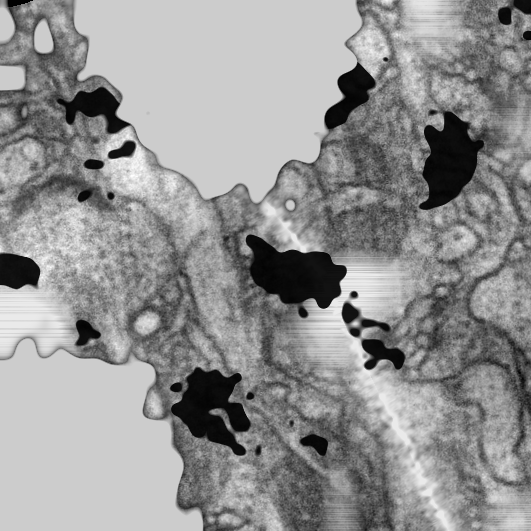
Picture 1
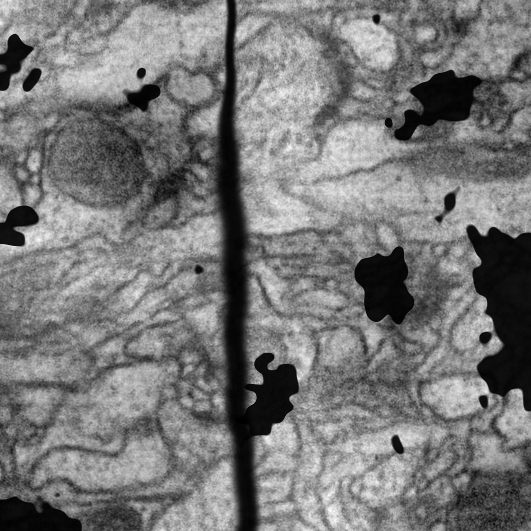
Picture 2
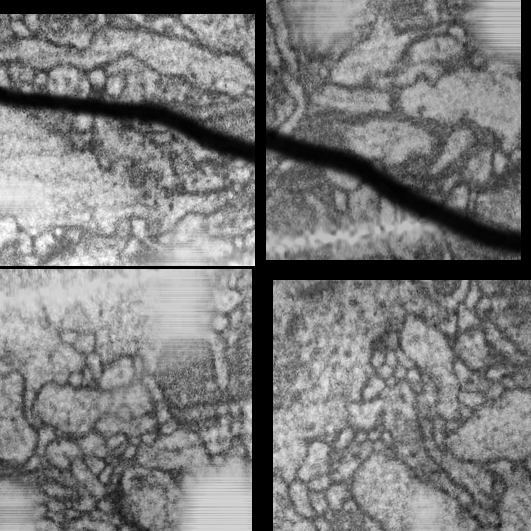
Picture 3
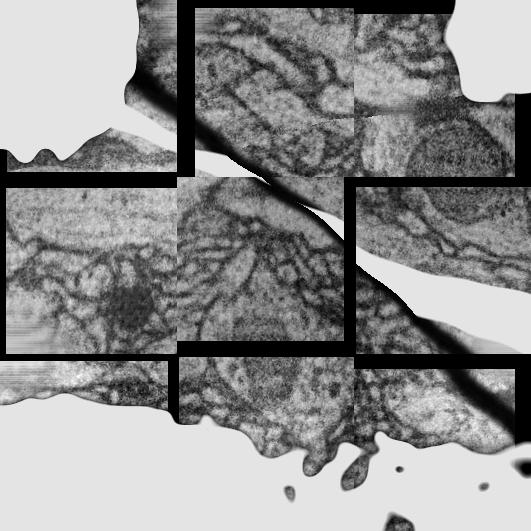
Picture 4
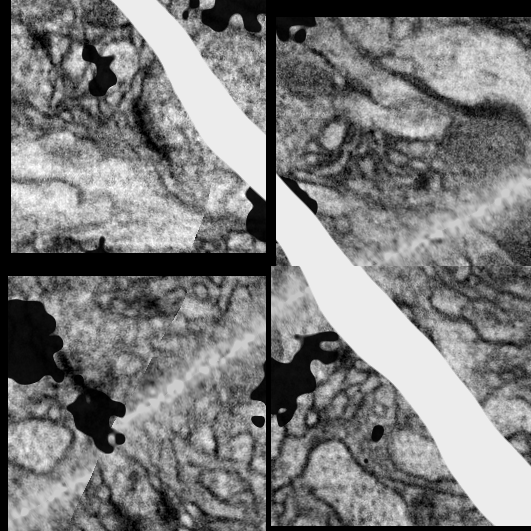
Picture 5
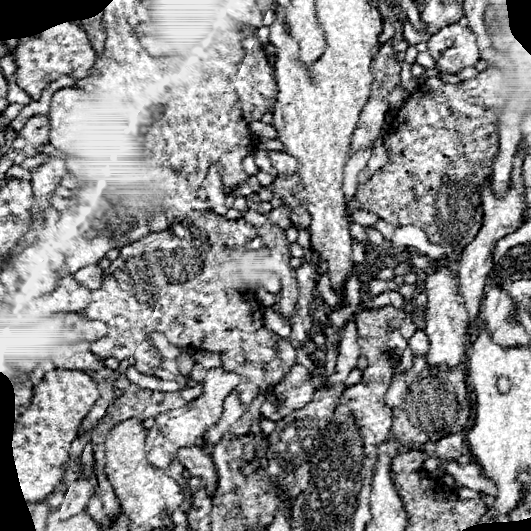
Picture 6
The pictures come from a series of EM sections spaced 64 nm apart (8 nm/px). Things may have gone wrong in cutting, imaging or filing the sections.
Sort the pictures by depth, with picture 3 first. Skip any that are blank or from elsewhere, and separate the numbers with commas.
3, 6, 5, 1, 2, 4

